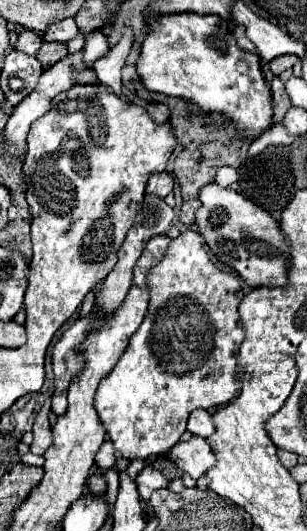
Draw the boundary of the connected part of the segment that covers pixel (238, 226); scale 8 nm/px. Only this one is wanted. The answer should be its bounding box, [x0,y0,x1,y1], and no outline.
[197,183,289,287]

